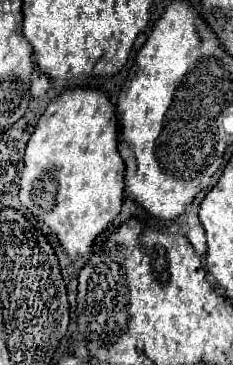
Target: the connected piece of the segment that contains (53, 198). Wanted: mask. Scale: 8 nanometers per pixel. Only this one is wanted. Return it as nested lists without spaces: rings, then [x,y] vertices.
[[[67,88],[49,104],[49,114],[43,114],[31,134],[25,148],[25,168],[21,174],[19,200],[27,208],[27,214],[35,214],[33,220],[43,222],[53,230],[69,254],[77,260],[81,254],[89,254],[93,240],[103,232],[113,218],[121,212],[123,188],[125,188],[125,164],[117,150],[119,146],[119,126],[115,118],[115,108],[109,94],[101,88]]]

